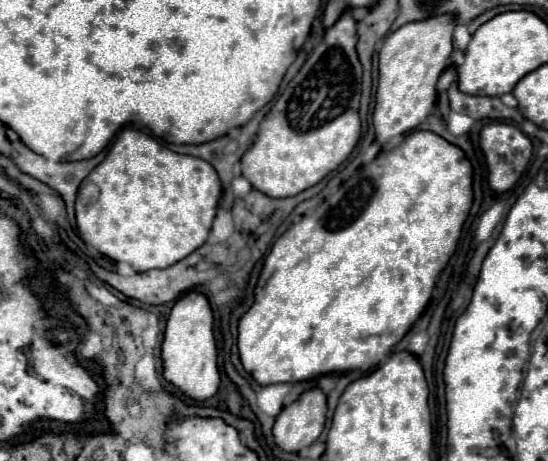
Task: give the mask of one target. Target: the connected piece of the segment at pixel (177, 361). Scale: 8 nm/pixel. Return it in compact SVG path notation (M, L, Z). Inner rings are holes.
M191 291L175 303L167 319L161 351L163 351L163 377L171 381L175 387L179 387L185 395L203 401L217 393L221 377L217 367L217 343L213 337L213 311L203 293Z

